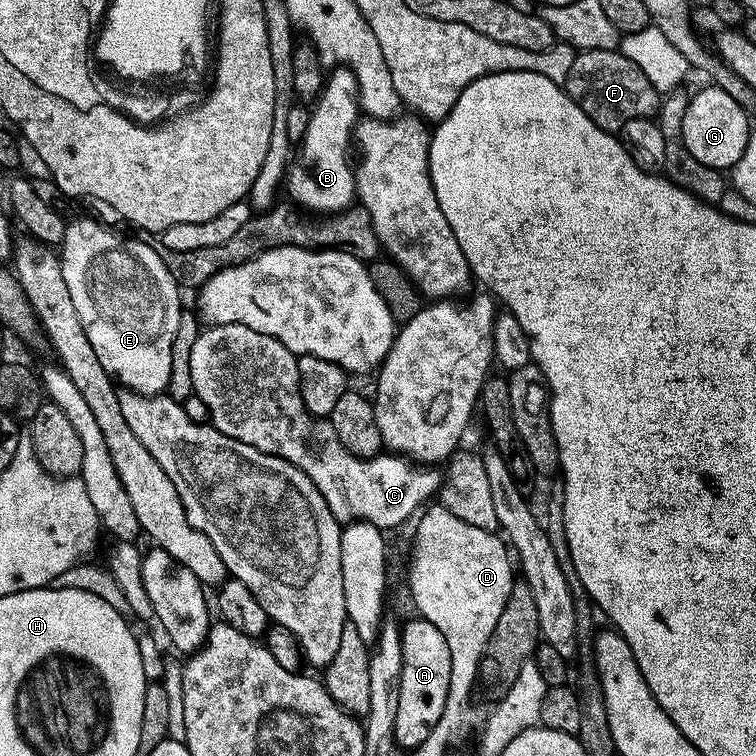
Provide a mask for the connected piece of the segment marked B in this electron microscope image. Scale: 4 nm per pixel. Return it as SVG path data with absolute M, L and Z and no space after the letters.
M336 66L324 81L324 90L320 93L311 109L309 126L304 136L299 137L298 147L294 152L294 159L287 166L287 173L283 179L283 187L293 200L297 209L319 214L335 214L353 207L356 200L356 170L354 167L354 133L358 117L362 109L358 103L356 75L347 66Z

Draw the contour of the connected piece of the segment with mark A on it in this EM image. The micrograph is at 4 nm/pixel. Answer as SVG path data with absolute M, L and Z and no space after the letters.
M415 618L400 629L402 674L398 686L398 710L394 722L396 743L401 749L415 750L434 730L441 717L441 704L447 702L449 671L452 668L452 646L440 628L423 618Z

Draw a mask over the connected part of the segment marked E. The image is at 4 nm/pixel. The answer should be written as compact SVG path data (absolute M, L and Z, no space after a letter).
M76 220L67 225L64 240L58 245L58 255L62 266L62 278L66 278L66 290L70 290L70 298L74 301L74 310L78 310L78 318L84 327L86 338L90 338L90 346L94 346L94 354L98 354L98 362L102 362L102 370L106 370L109 376L121 389L136 393L137 396L159 396L165 391L170 382L171 347L179 334L182 325L180 319L180 292L181 285L170 274L164 259L148 244L140 240L123 240L116 232L111 232L104 224L96 220Z

